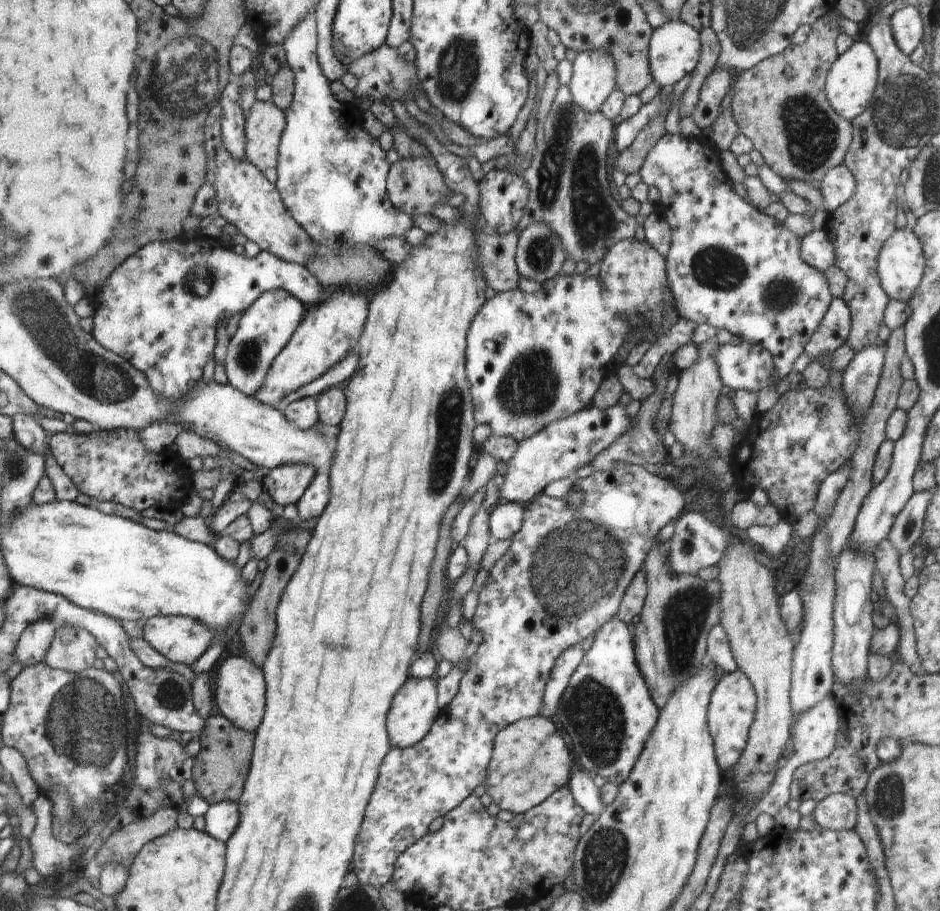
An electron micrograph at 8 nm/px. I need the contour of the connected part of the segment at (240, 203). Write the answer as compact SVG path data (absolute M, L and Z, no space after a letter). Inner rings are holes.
M220 103L210 109L205 120L206 182L215 188L218 200L217 214L230 224L234 224L240 234L260 246L260 250L271 252L274 256L304 265L313 257L314 242L308 233L290 216L282 202L278 189L246 159L234 158L223 145L221 137L222 109Z

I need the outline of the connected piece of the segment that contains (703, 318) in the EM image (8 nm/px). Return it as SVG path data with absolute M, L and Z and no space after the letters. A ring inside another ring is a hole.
M667 132L646 155L644 164L641 166L639 173L641 174L641 180L644 184L658 188L660 199L666 201L665 219L671 230L671 241L669 253L665 256L665 261L669 289L673 294L674 308L676 308L678 316L686 318L686 320L692 320L692 322L696 322L698 325L709 324L718 330L726 328L726 330L729 330L732 334L739 336L742 342L746 341L747 343L760 345L763 349L769 350L770 354L773 356L775 382L758 392L756 410L757 415L759 415L768 412L774 404L778 402L778 399L781 399L781 396L776 395L775 386L780 379L793 374L792 365L796 362L800 354L805 351L806 343L818 328L820 321L823 319L823 316L826 314L832 302L833 296L830 292L825 274L802 260L800 256L801 238L792 234L790 230L783 225L782 221L766 215L764 212L756 209L750 201L749 203L745 202L743 198L736 194L734 191L734 184L722 170L718 154L719 151L710 141L705 141L704 139L701 141L687 140L683 138L680 133L671 134Z

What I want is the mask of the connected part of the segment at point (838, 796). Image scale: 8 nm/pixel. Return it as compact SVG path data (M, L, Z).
M844 793L829 794L817 802L814 818L823 829L849 831L857 822L856 799Z

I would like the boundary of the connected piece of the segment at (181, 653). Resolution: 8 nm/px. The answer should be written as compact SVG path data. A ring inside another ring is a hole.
M156 615L147 620L143 638L170 662L190 666L210 648L216 633L198 619Z

